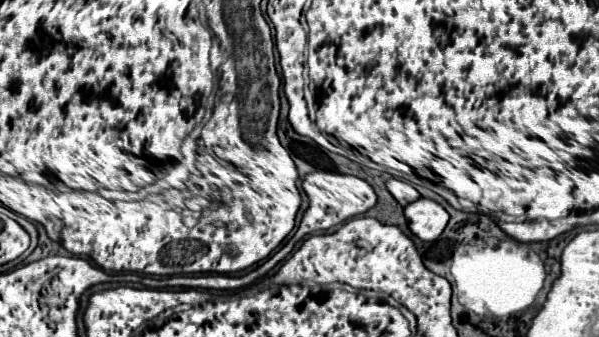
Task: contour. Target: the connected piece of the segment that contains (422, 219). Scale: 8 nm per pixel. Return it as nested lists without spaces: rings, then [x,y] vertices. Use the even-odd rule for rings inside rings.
[[[419,198],[405,208],[405,218],[415,236],[425,242],[433,242],[445,230],[449,214],[441,204],[429,198]]]

